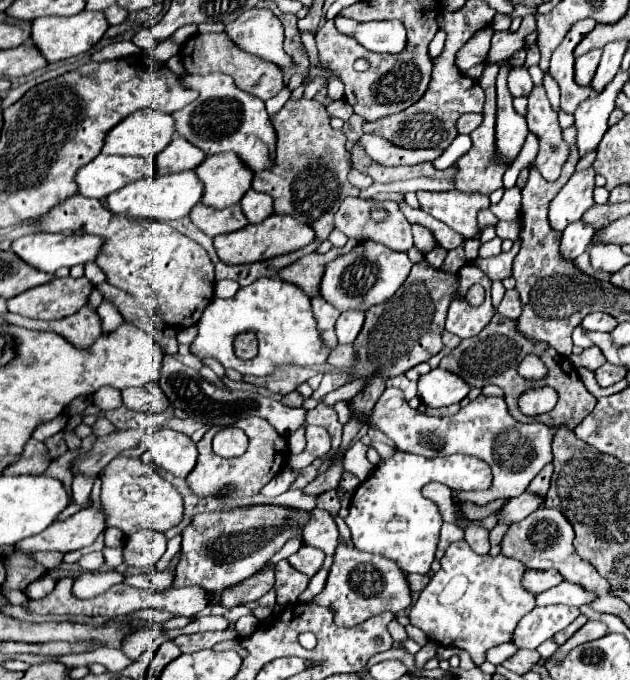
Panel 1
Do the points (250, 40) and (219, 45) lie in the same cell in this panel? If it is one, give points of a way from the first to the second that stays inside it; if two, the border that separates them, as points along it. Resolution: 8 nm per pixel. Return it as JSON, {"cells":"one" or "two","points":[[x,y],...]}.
{"cells":"two","points":[[223,32],[228,35],[228,38],[238,48],[277,64],[283,71]]}

